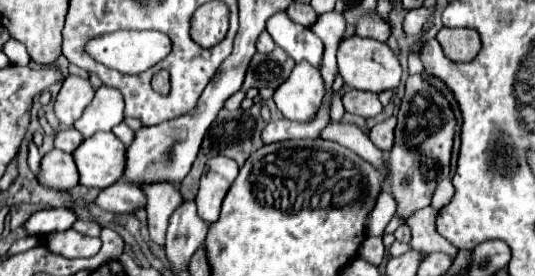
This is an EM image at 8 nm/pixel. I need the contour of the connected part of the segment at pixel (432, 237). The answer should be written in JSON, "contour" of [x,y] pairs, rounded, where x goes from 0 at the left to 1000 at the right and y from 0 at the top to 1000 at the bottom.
{"contour":[[[809,746],[779,761],[779,775],[768,775],[768,790],[761,790],[761,812],[772,848],[768,891],[787,913],[832,913],[839,928],[854,928],[854,899],[843,891],[843,877],[836,877],[813,833],[813,790],[817,761]]]}

